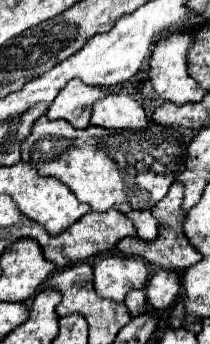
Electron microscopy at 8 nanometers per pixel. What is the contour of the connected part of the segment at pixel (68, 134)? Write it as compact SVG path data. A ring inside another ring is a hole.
M41 116L33 124L29 138L21 142L21 158L41 176L61 180L81 202L87 202L91 210L105 212L115 208L123 212L133 220L137 236L151 242L159 230L151 208L167 194L181 172L181 164L185 168L191 136L189 130L159 124L147 130L107 130L97 126L77 130L65 120L53 122Z

